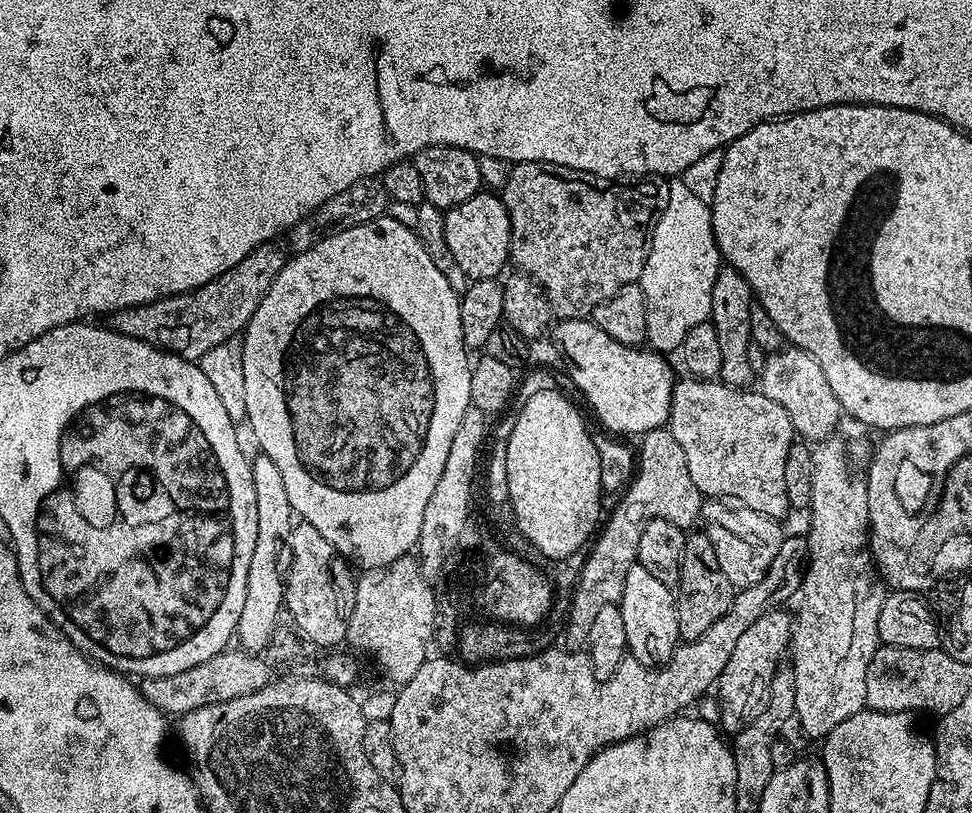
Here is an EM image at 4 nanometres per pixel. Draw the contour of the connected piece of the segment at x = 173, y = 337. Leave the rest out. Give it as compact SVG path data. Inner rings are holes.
M269 242L261 248L255 248L246 254L246 258L242 258L242 262L238 262L238 266L226 270L226 274L206 282L192 292L162 296L154 302L133 308L119 308L110 316L112 331L161 348L163 352L171 352L174 356L181 356L183 360L199 361L206 350L214 350L214 346L226 342L231 336L240 336L248 327L266 290L270 290L274 278L285 266L286 255L276 246Z

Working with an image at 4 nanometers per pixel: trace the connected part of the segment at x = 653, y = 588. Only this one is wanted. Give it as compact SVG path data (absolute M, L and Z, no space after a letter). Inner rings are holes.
M637 562L630 566L630 574L626 574L626 586L619 605L626 625L626 642L631 659L651 669L667 664L681 643L673 589L658 582L658 578L653 578Z

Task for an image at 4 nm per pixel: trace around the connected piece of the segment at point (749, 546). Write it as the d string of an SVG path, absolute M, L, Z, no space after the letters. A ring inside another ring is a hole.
M720 498L709 499L702 508L702 531L710 538L710 546L714 546L718 570L730 578L732 587L737 590L754 586L754 582L762 582L770 570L770 562L774 562L780 553L780 527L769 516L763 516L749 508L733 506Z

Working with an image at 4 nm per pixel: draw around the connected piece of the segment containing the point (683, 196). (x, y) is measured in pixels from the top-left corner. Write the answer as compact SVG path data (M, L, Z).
M678 178L669 179L666 210L662 210L662 218L658 218L650 254L638 281L646 298L647 343L655 351L675 353L682 346L686 333L698 326L698 322L711 317L714 278L721 267L722 257L714 238L710 204L689 191Z

